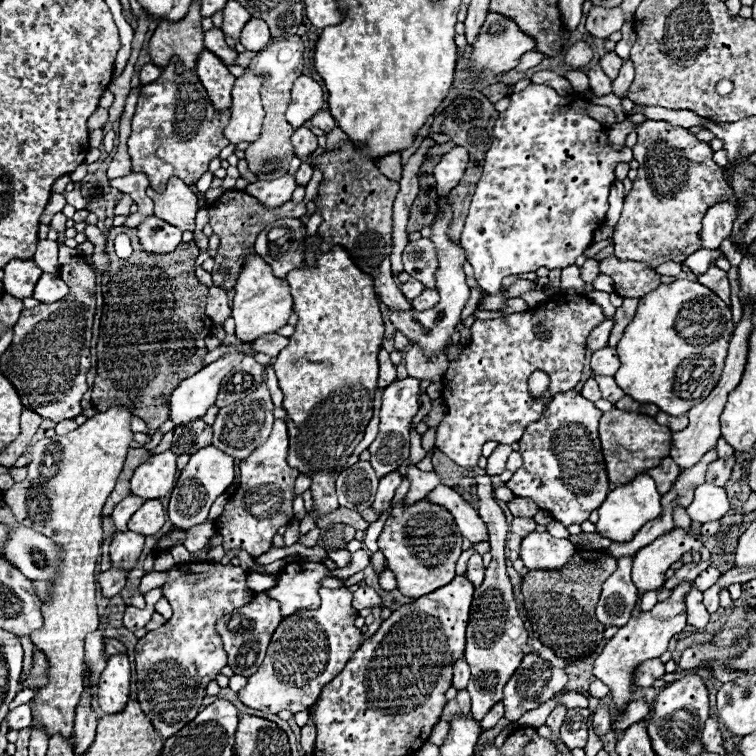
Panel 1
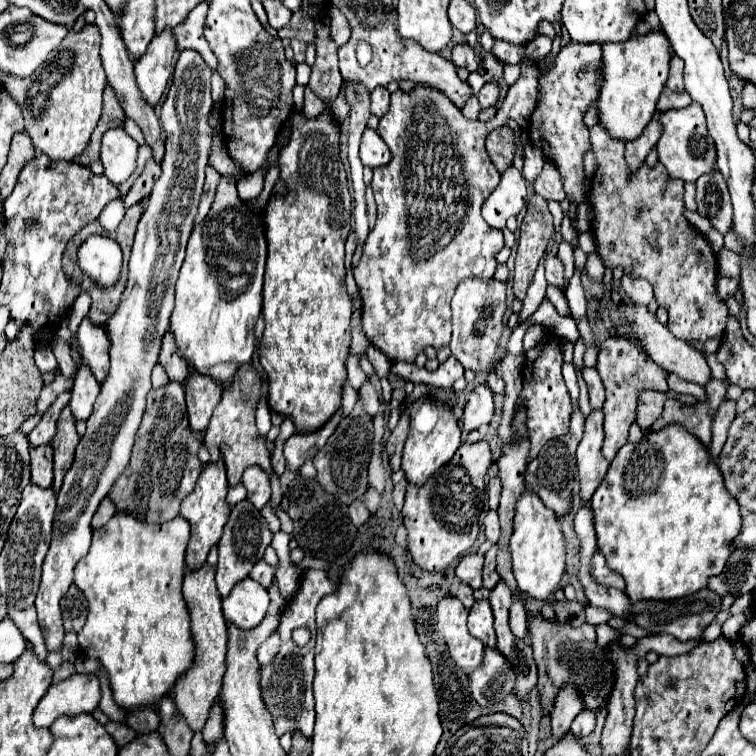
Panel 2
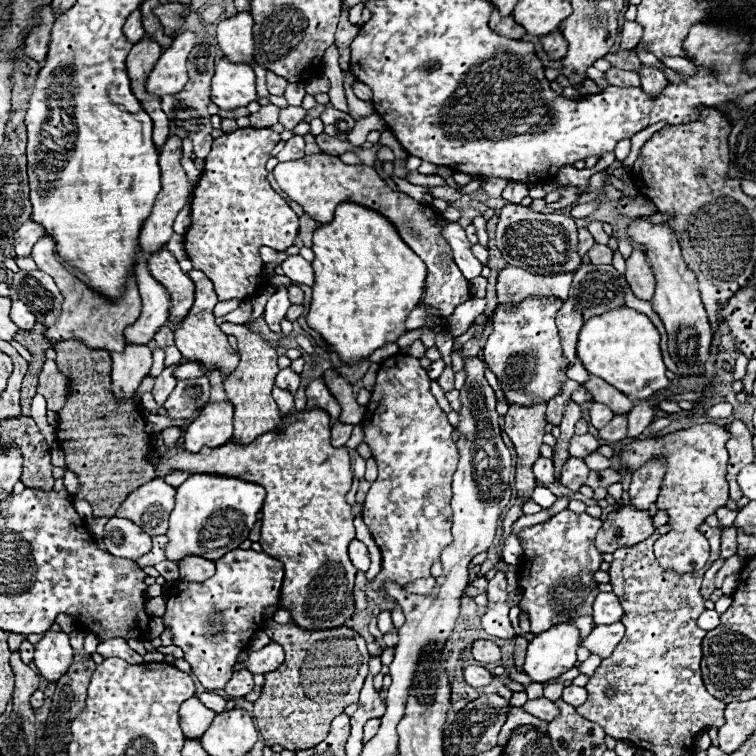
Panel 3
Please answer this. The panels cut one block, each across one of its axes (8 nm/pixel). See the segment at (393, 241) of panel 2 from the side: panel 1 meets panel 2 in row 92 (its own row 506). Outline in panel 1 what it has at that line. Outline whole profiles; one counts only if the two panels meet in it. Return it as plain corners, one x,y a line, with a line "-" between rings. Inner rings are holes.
426,498
412,506
396,504
378,538
380,552
388,560
388,570
396,574
398,590
408,598
420,598
452,582
456,560
462,554
462,534
456,528
452,514
-
514,498
510,500
510,512
518,518
532,518
540,508
530,498

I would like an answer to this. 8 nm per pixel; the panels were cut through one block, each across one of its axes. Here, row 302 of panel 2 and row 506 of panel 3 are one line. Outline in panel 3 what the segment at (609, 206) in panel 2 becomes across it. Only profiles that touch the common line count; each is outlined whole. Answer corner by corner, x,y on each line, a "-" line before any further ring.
696,424
692,428
678,430
662,438
632,442
620,452
620,462
624,464
626,472
638,470
644,462
658,454
666,456
666,476
656,506
658,510
668,512
668,524
672,526
672,530
654,544
654,554
660,566
668,570
692,572
702,568
708,560
708,541
698,532
698,526
706,520
706,516
716,514
716,510
726,506
728,502
729,486
724,478
729,459
729,453
726,452
728,438
730,434
724,426

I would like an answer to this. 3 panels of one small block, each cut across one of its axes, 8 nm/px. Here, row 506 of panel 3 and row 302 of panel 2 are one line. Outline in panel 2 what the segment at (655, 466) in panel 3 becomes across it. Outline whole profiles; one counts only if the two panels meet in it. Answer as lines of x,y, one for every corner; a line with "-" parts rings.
624,274
620,282
622,282
622,288
624,288
626,296
628,296
634,304
644,304
644,306
648,306
648,304
652,302
654,294
652,294
652,286
650,286
648,280
642,280
642,278
638,278
638,276
628,276
628,274

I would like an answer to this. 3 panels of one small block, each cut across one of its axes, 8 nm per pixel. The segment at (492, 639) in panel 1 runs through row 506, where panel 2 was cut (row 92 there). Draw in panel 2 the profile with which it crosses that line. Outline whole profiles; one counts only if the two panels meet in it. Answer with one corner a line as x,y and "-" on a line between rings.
486,82
482,86
482,90
478,92
478,100
480,100
480,106
482,108
490,108
498,102
498,96
500,96
500,86
496,82

